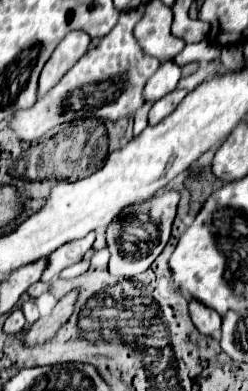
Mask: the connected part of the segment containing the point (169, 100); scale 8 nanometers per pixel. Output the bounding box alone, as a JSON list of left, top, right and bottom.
[149,89,187,125]

